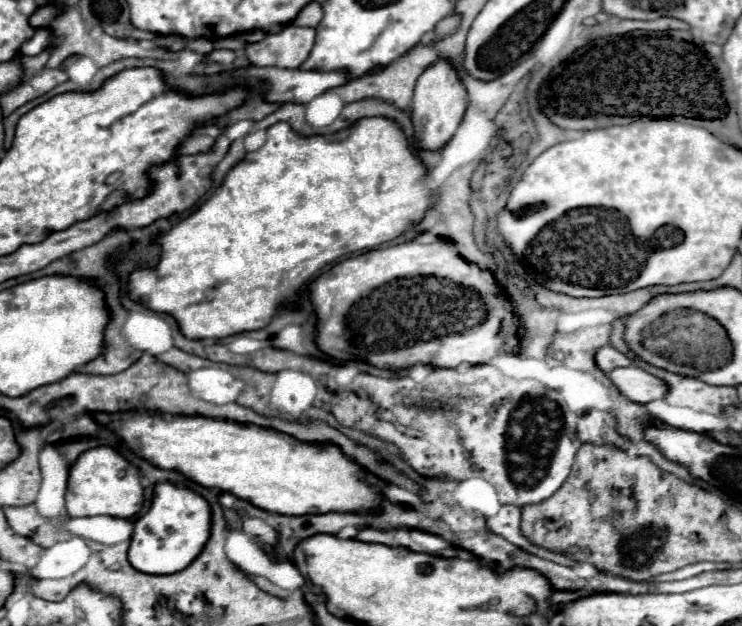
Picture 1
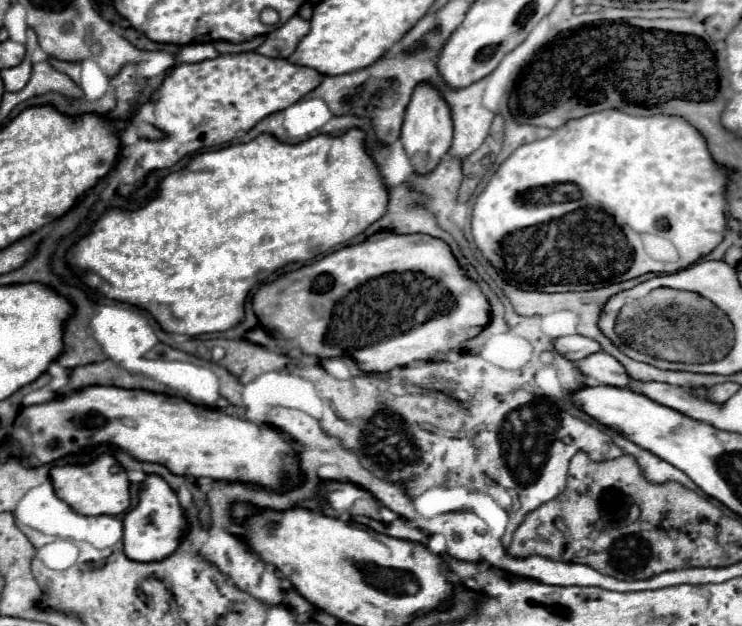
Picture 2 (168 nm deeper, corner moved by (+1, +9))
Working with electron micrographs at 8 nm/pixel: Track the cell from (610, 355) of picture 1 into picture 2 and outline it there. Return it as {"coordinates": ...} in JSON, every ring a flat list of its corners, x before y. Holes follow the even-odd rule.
{"coordinates":[[569,335,569,337,559,337,555,341,555,347,557,351,571,359,571,361,583,361,585,357,593,355,593,353,599,353,601,351,601,345,589,337,583,337,583,335]]}

